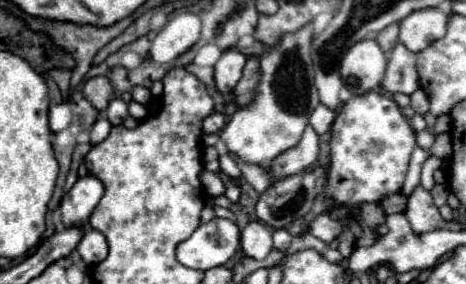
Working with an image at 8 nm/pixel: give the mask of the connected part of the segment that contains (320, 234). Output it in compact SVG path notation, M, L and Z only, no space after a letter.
M319 214L311 224L309 224L309 232L317 238L321 238L325 244L333 242L335 238L339 238L339 234L343 232L343 224L327 214Z

